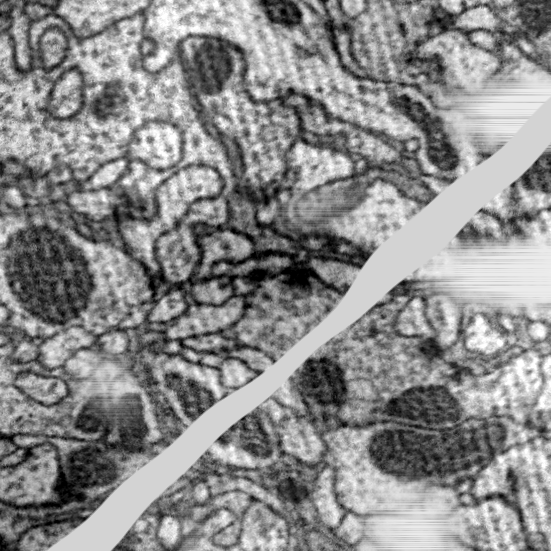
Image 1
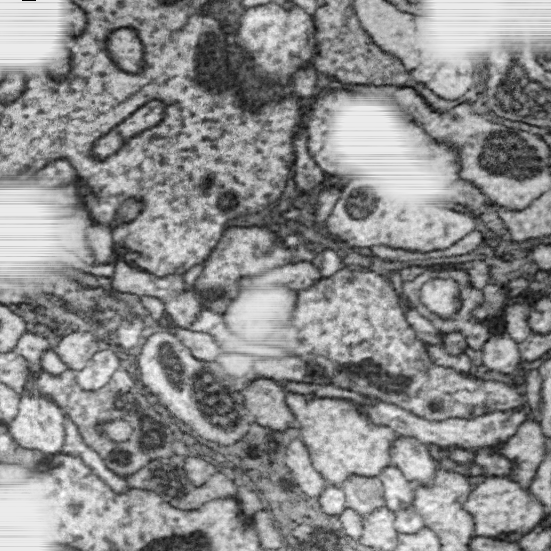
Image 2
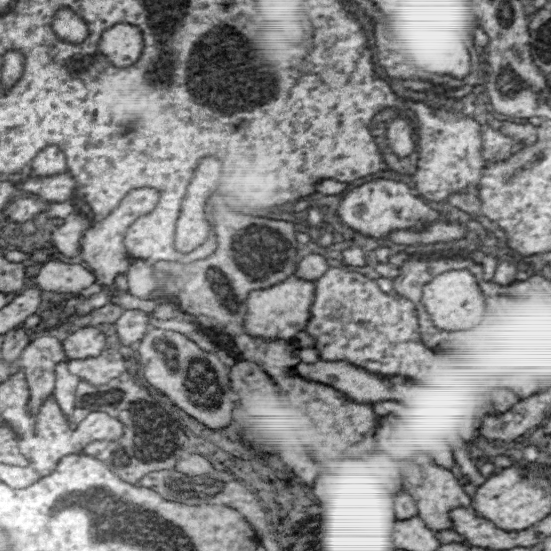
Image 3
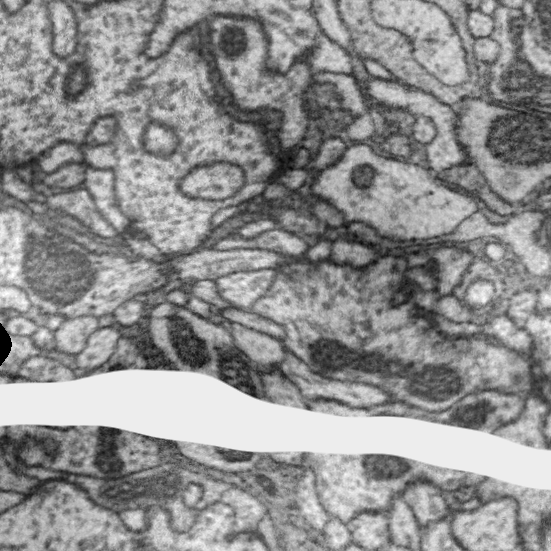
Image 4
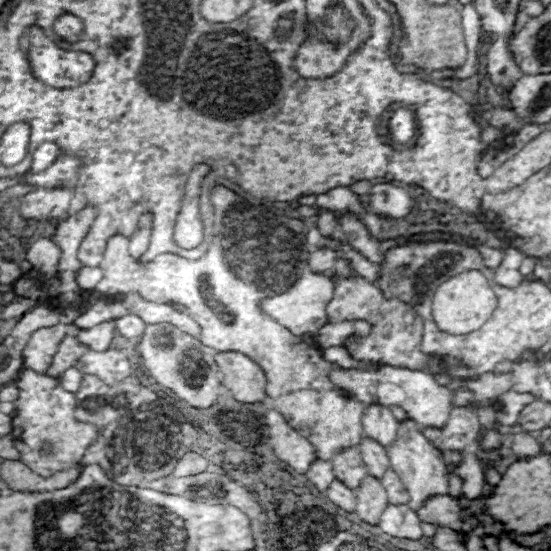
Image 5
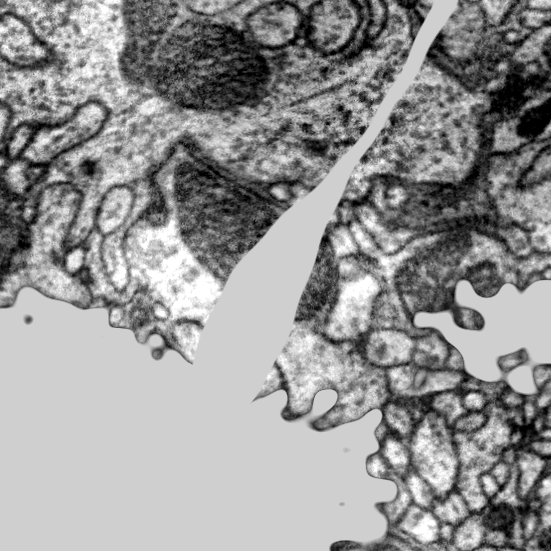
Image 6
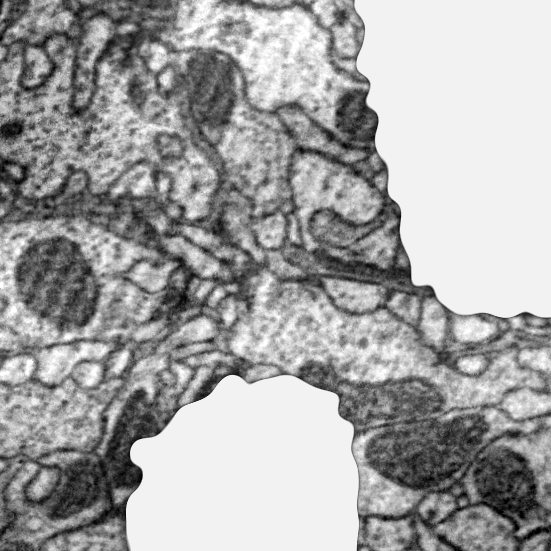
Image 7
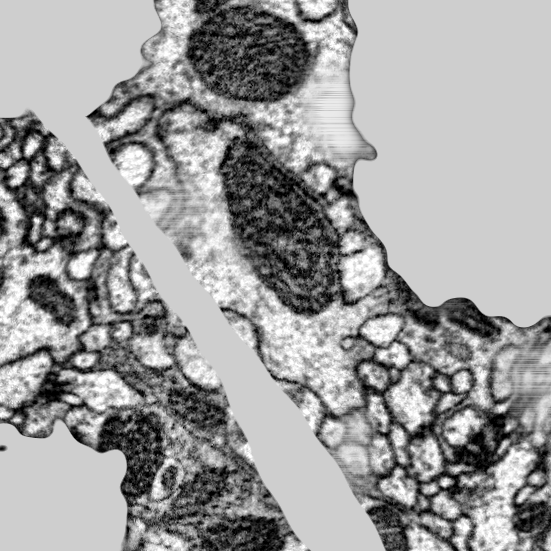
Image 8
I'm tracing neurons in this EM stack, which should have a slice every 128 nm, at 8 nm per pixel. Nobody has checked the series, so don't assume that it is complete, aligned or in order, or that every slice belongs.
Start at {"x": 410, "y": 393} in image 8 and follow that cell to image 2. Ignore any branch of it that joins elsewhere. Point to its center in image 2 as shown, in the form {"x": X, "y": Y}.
{"x": 441, "y": 505}

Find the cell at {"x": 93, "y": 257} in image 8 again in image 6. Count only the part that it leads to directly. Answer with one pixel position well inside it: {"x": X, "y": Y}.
{"x": 74, "y": 261}

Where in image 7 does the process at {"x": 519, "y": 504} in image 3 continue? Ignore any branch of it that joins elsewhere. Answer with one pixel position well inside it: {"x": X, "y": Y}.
{"x": 479, "y": 532}

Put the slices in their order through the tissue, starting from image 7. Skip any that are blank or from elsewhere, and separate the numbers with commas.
7, 1, 4, 2, 3, 5, 6, 8

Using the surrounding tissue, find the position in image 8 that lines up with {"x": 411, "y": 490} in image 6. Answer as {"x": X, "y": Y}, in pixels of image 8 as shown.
{"x": 401, "y": 462}

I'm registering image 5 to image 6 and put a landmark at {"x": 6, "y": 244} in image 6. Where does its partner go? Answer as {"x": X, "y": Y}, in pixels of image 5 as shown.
{"x": 26, "y": 254}

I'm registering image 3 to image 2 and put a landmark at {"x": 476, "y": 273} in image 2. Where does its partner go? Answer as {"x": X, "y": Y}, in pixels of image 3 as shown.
{"x": 476, "y": 273}

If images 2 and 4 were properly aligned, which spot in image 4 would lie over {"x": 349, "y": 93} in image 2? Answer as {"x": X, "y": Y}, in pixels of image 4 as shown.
{"x": 351, "y": 71}

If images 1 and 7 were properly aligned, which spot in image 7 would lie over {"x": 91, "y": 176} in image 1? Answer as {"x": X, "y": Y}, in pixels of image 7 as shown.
{"x": 102, "y": 187}

